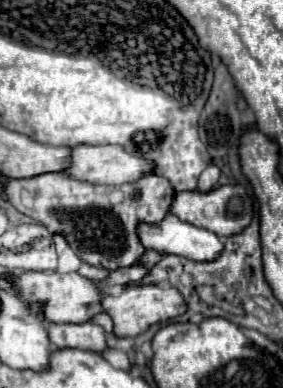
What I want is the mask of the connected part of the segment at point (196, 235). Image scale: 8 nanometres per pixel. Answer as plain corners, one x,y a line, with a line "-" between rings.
166,214
166,220
158,224
138,224
138,240
142,240
144,248
178,254
196,262
218,258
224,246
214,232
182,222
174,214

